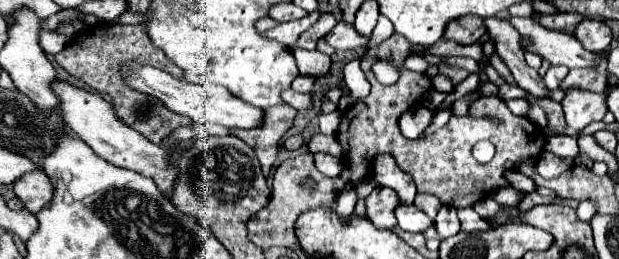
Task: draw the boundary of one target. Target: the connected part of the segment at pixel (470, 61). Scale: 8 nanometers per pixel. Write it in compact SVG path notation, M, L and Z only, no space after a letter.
M448 56L443 59L443 62L447 63L447 65L453 65L456 67L467 69L469 73L478 73L480 75L480 83L488 79L485 70L481 70L478 66L478 62L475 61L473 58Z

